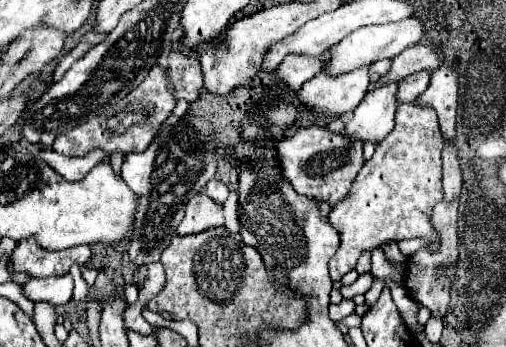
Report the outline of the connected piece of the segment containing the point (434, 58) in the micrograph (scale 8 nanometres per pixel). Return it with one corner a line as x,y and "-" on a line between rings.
415,44
415,46
407,48
407,50
403,50
399,56
395,56
395,58
391,60
391,68
389,68
387,76
381,76
377,82
371,82
371,88
369,88
367,92
375,90
375,88
379,88
379,86
383,86
383,84
389,84
389,82
401,82
401,80
407,78
409,74
421,72
421,70
431,70
431,72
433,72
433,70
439,68
439,66
441,66
441,54
435,50
435,46
431,46
431,44

